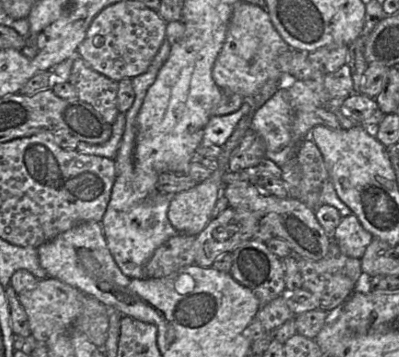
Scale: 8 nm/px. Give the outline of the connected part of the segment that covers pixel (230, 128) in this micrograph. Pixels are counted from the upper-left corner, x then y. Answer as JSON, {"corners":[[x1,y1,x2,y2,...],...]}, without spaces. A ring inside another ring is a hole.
{"corners":[[244,101,239,110,226,115,212,115,204,130,202,146,223,146,232,135,240,119,250,111,249,101]]}

